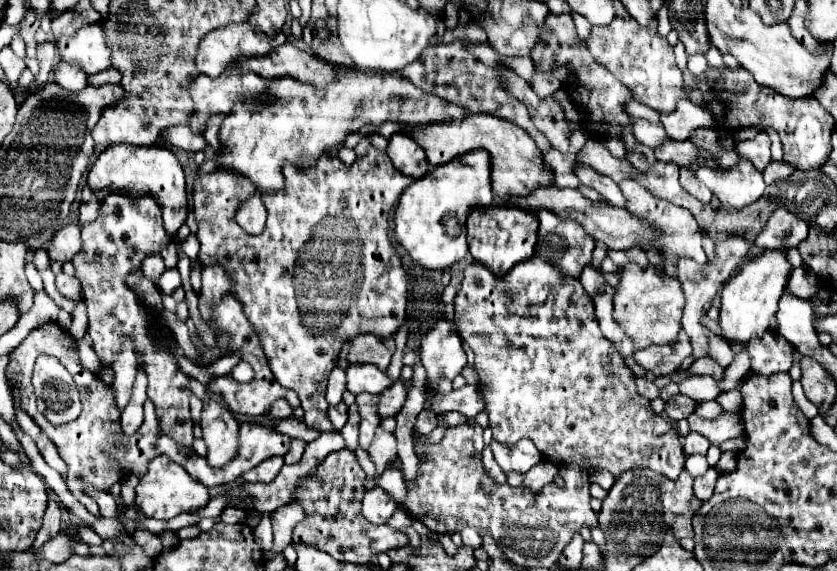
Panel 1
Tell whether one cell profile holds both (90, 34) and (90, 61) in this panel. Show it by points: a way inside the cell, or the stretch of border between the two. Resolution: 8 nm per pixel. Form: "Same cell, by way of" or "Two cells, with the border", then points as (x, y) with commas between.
Same cell, by way of (95, 58)

